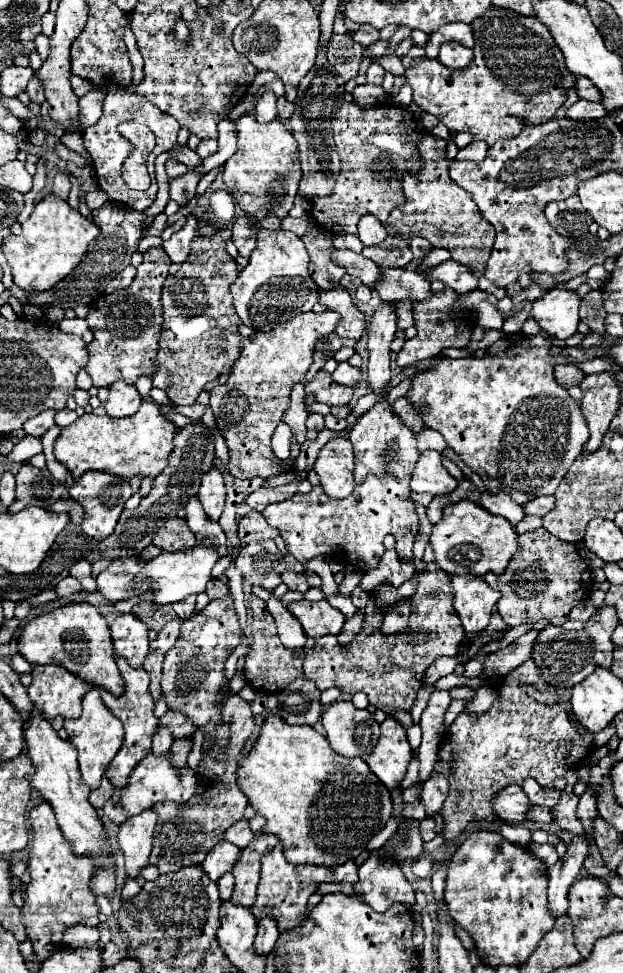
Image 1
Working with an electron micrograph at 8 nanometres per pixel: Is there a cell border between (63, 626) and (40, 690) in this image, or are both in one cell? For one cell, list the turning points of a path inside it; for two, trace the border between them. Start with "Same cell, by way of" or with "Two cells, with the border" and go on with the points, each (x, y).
Two cells, with the border (32, 666), (36, 664), (60, 665), (67, 668), (69, 673), (79, 676), (79, 679), (89, 682), (94, 688)

